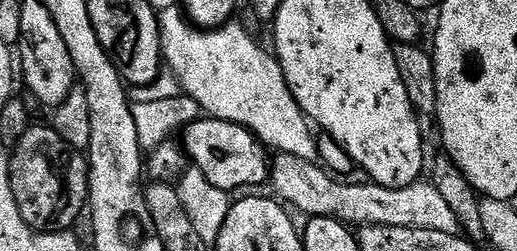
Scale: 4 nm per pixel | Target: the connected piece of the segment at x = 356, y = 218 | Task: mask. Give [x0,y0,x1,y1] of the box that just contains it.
[271,152,458,235]

